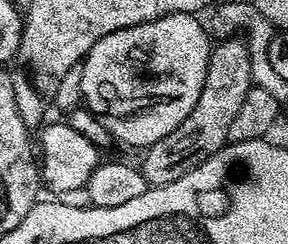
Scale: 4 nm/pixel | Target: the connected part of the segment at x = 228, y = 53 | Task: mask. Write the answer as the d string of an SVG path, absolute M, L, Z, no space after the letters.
M240 37L219 40L212 48L211 57L208 58L206 81L202 85L202 93L198 93L198 101L195 103L194 109L190 109L190 117L186 117L186 121L182 121L182 125L178 125L178 129L174 129L174 133L166 133L166 137L162 137L162 141L158 141L153 147L147 148L143 152L144 160L139 161L138 168L144 175L146 183L154 187L170 185L170 181L178 181L178 177L186 177L186 173L190 173L190 169L202 165L202 161L214 157L214 153L218 153L225 147L234 116L238 114L242 100L246 98L246 93L253 85L250 57L245 40Z

